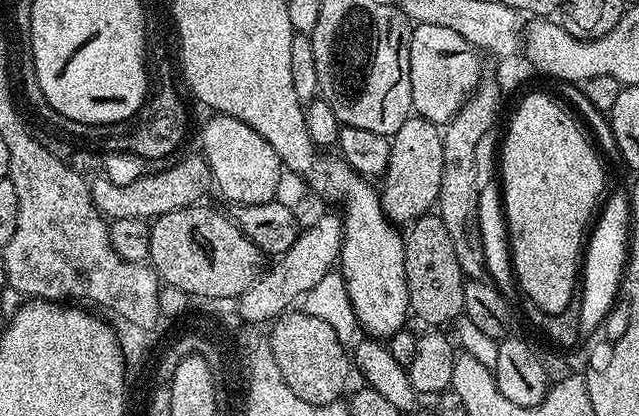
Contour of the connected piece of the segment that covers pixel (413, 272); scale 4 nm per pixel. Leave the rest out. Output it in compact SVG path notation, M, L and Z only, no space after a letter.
M426 214L408 225L405 237L405 277L409 295L409 311L418 316L425 326L452 325L464 313L464 288L467 277L455 258L455 245L443 218L436 214Z

